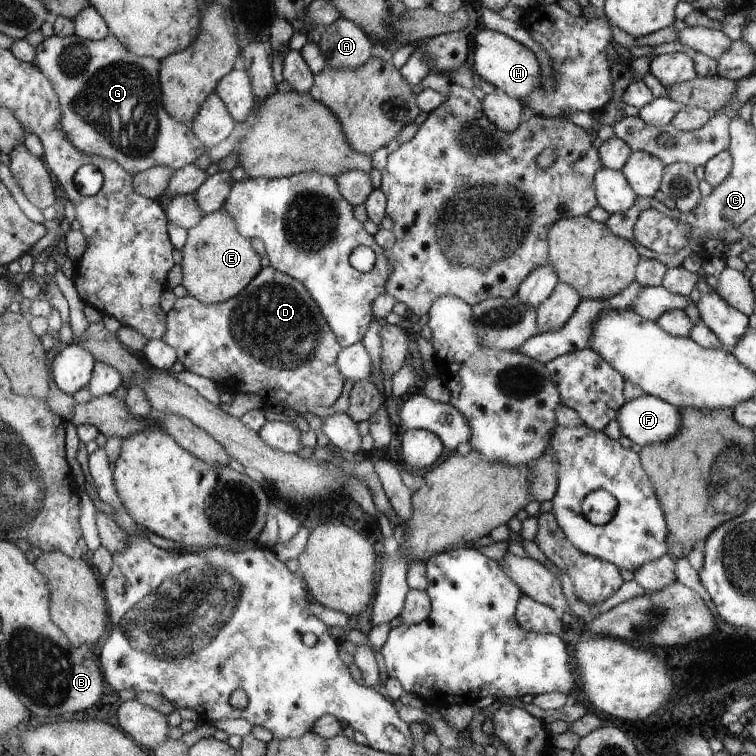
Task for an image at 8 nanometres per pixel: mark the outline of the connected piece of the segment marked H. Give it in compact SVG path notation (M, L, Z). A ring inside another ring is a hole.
M487 28L480 30L474 38L472 66L481 79L521 101L542 84L540 65L534 52L511 36Z

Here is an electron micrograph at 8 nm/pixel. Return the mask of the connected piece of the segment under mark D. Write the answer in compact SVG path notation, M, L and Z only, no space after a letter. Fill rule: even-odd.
M274 266L264 267L246 289L230 301L208 305L186 295L177 298L166 314L167 326L162 340L176 350L178 361L184 364L185 370L205 376L220 388L234 389L243 395L255 394L264 404L272 406L282 403L286 406L328 407L334 405L342 394L346 378L336 366L343 350L340 340L328 326L307 287Z

